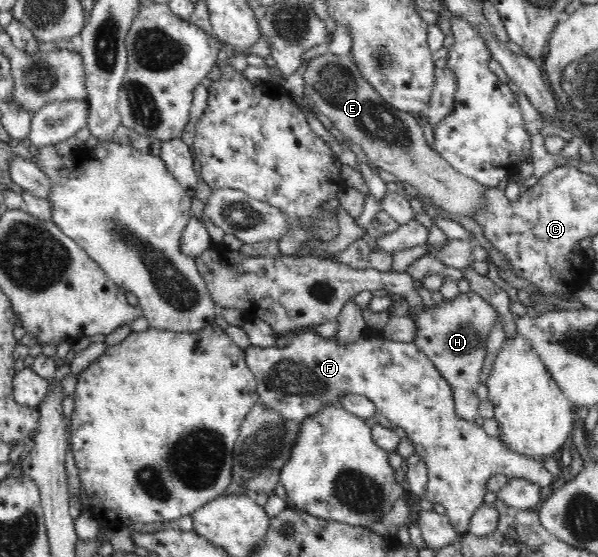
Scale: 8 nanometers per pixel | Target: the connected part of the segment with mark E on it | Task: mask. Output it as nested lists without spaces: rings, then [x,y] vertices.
[[[333,55],[312,58],[304,72],[304,94],[309,95],[321,114],[334,123],[334,126],[343,132],[346,141],[359,144],[365,152],[368,162],[386,170],[390,175],[395,175],[399,181],[406,181],[426,198],[430,198],[435,206],[465,218],[472,218],[478,224],[479,218],[483,219],[488,211],[487,185],[459,172],[448,160],[445,160],[439,152],[429,146],[425,141],[422,127],[422,116],[413,112],[407,112],[395,108],[385,102],[383,97],[369,84],[356,70],[355,61],[349,55]]]

